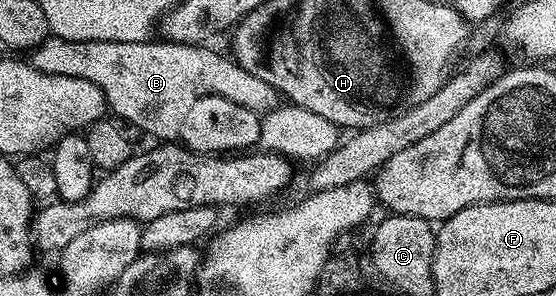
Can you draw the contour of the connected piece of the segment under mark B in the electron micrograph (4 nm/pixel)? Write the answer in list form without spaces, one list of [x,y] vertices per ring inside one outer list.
[[[50,35],[37,49],[31,50],[30,64],[46,75],[66,75],[94,83],[106,95],[109,110],[121,122],[127,123],[129,126],[131,126],[130,124],[137,125],[142,132],[152,137],[157,133],[165,134],[169,131],[176,112],[189,106],[188,99],[194,102],[203,96],[222,96],[255,111],[275,109],[278,105],[278,94],[275,89],[270,87],[270,83],[262,83],[262,79],[250,75],[250,71],[246,71],[242,66],[236,64],[231,56],[223,57],[222,54],[208,49],[212,47],[183,45],[167,39],[156,40],[71,41]]]

